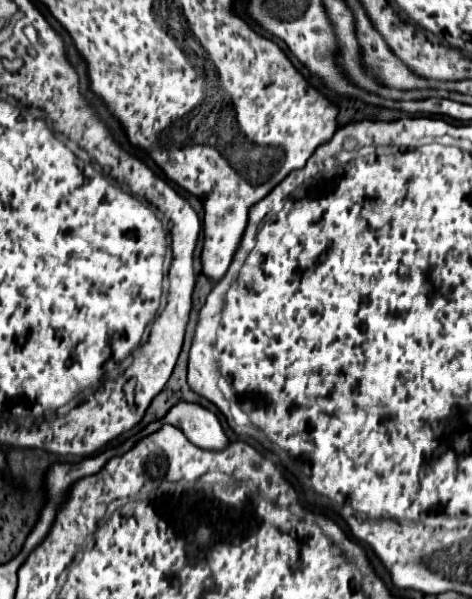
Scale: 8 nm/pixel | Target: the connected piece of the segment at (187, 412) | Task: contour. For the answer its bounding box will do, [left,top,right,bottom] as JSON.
[166,400,228,450]

